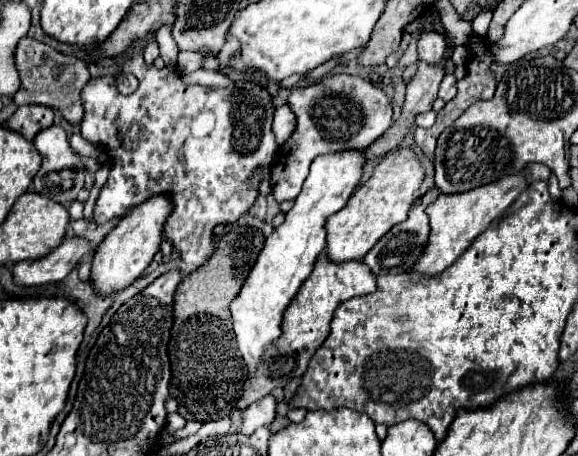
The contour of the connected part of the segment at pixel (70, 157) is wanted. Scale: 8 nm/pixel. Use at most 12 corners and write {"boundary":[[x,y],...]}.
{"boundary":[[49,126],[33,144],[43,156],[39,194],[67,206],[85,182],[85,164],[65,128]]}

